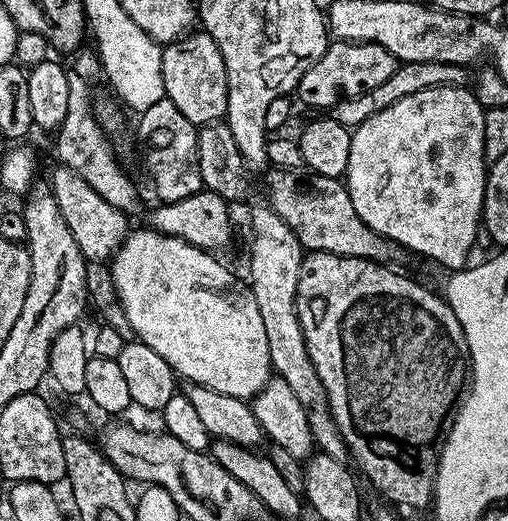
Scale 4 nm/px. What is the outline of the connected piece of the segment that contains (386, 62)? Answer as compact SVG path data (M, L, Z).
M336 40L329 43L326 54L322 54L322 58L306 70L295 95L312 108L331 110L338 101L366 94L366 90L374 90L374 86L386 82L386 78L394 74L397 63L394 54L390 54L390 50L381 44L351 44L349 40Z

